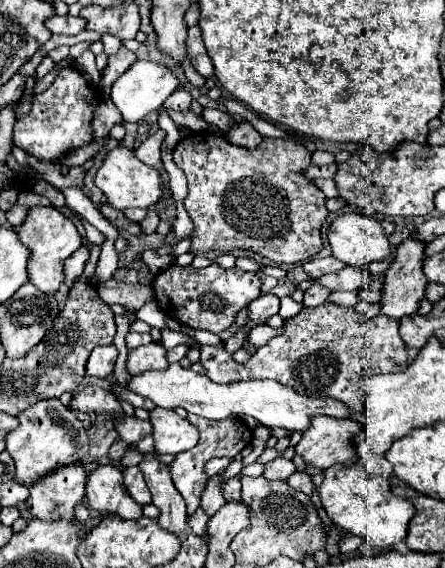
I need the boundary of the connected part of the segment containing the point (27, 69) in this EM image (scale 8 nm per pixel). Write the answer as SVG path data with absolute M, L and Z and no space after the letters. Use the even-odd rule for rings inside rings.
M40 49L33 55L32 59L25 63L19 70L18 73L25 76L33 76L35 74L37 66L41 63L45 57L44 53Z

